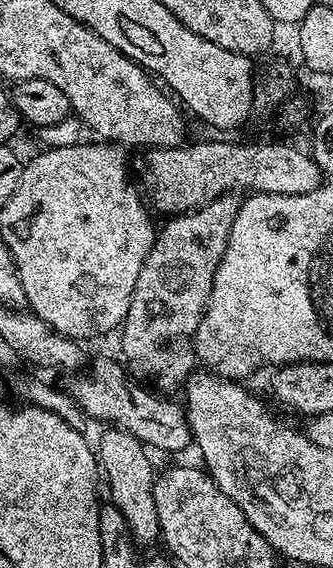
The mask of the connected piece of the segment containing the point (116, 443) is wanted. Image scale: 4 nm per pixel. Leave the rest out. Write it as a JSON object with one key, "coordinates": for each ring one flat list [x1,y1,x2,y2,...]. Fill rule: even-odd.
{"coordinates":[[107,428,97,444,97,460,100,464,105,484,109,486,110,503,117,506,125,518,128,532,138,545,157,542,160,537,160,524,155,507,154,484,155,469,146,454,146,445,136,436,123,429]]}

